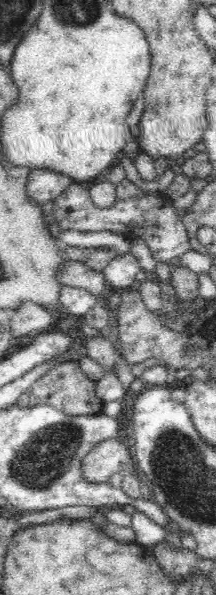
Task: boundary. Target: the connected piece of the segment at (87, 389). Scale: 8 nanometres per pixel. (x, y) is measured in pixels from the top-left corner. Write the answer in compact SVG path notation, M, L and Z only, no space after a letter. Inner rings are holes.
M63 362L50 367L41 378L37 378L33 386L19 396L16 404L25 408L52 406L71 416L87 416L101 413L104 402L96 395L96 382L83 373L78 362Z

